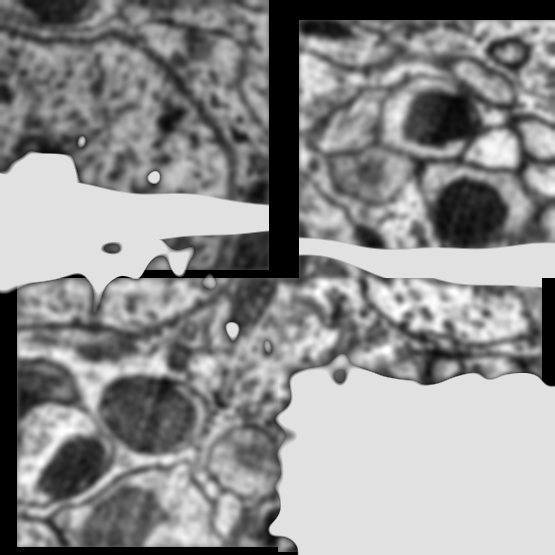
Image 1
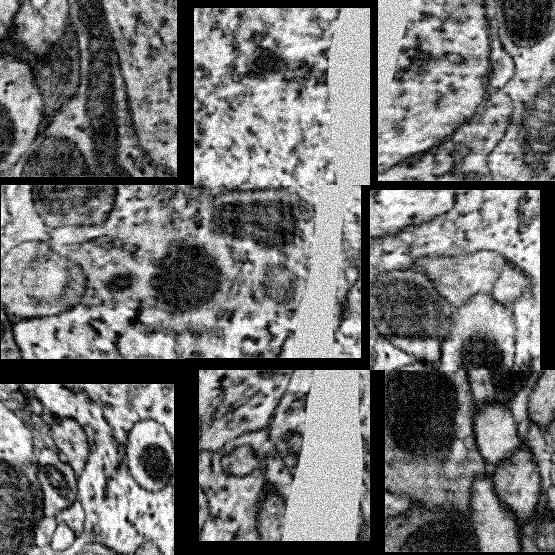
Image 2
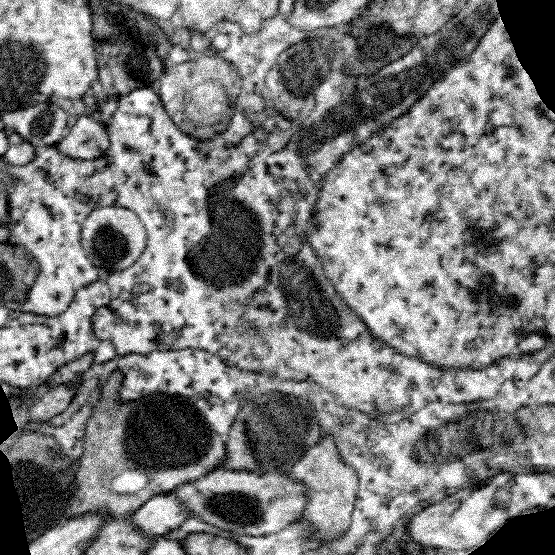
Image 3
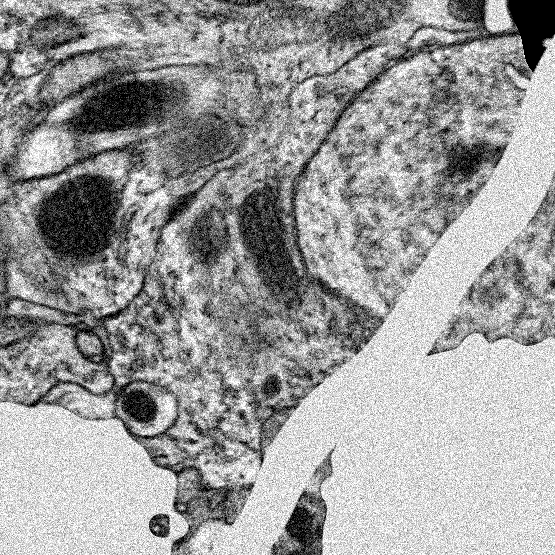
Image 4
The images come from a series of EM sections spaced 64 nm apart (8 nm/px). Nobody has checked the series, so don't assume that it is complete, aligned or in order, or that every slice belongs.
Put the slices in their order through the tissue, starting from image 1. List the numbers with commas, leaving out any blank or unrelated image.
1, 4, 2, 3

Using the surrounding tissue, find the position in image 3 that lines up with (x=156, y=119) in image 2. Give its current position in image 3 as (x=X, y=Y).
(x=376, y=164)

